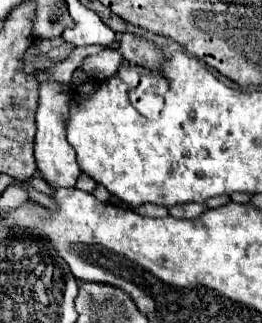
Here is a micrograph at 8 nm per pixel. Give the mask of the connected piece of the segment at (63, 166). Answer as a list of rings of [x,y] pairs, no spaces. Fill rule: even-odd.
[[[55,82],[39,84],[39,108],[37,108],[37,136],[35,136],[35,162],[43,180],[51,188],[75,186],[81,170],[75,160],[73,146],[65,138],[65,114],[69,106],[69,86],[61,86]]]

